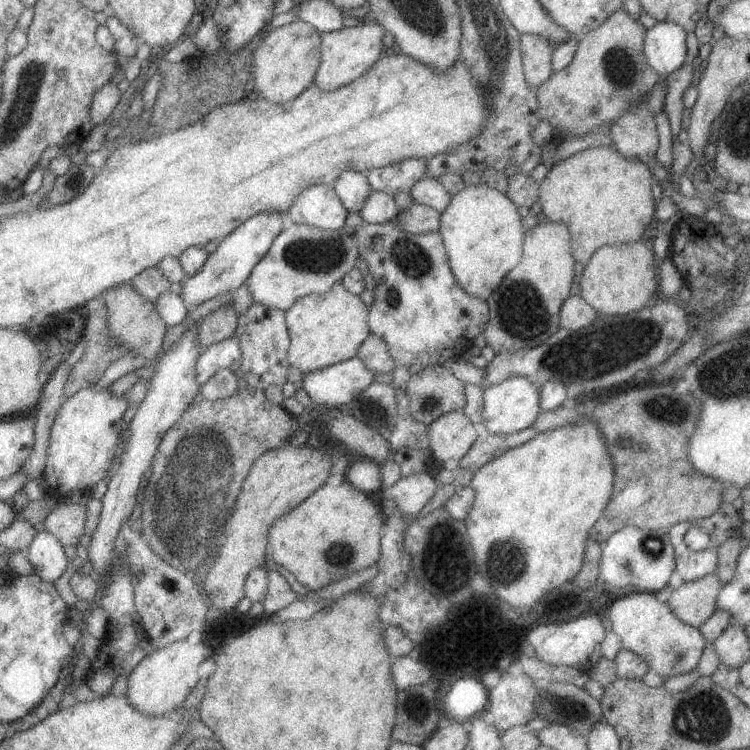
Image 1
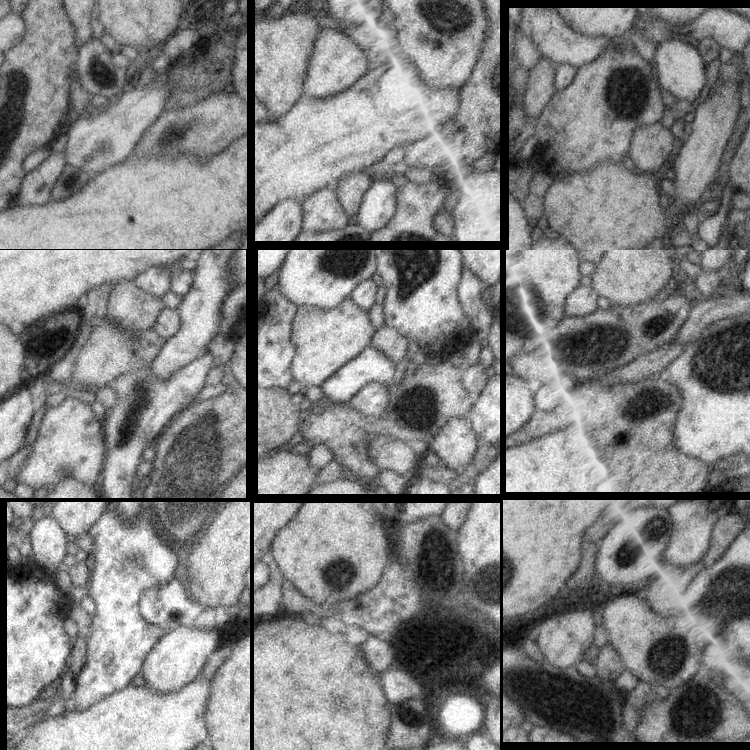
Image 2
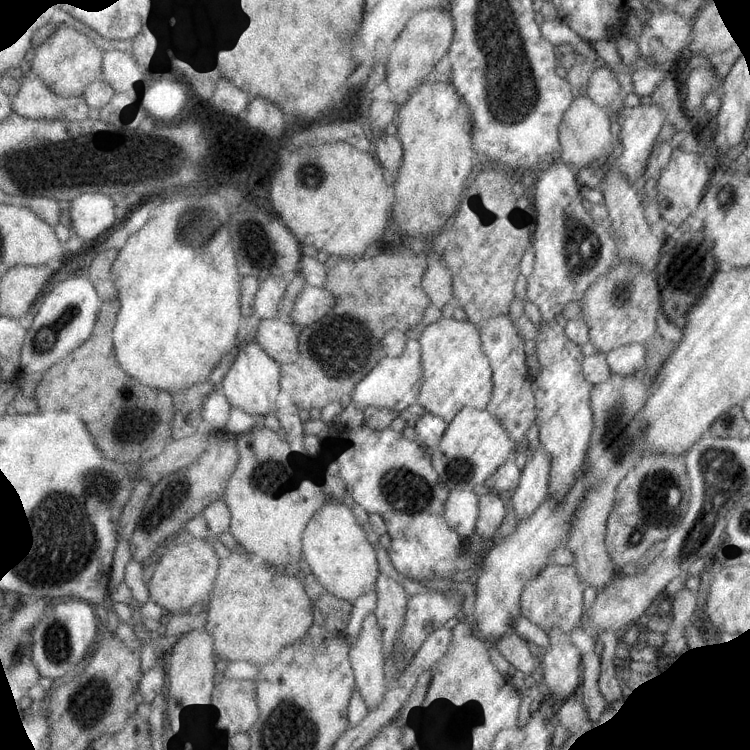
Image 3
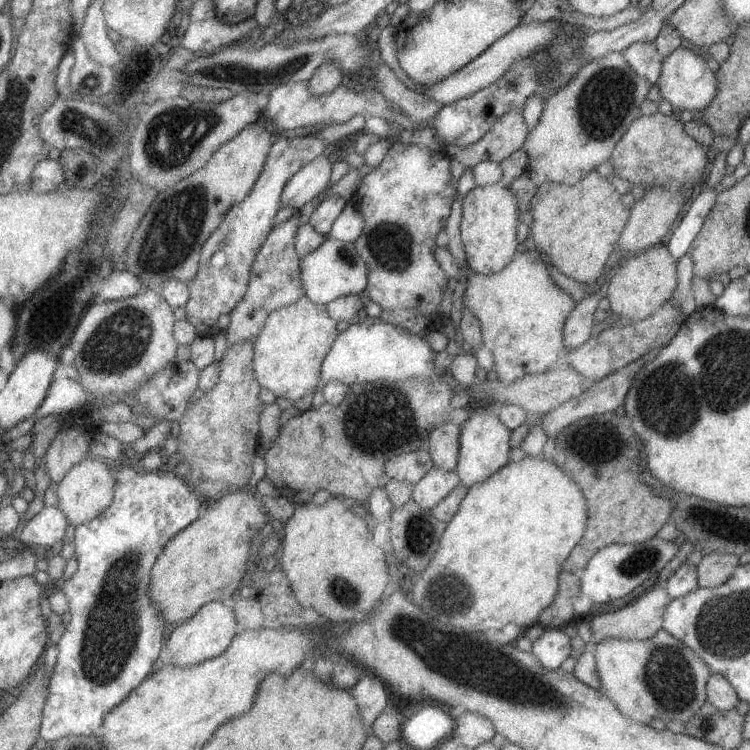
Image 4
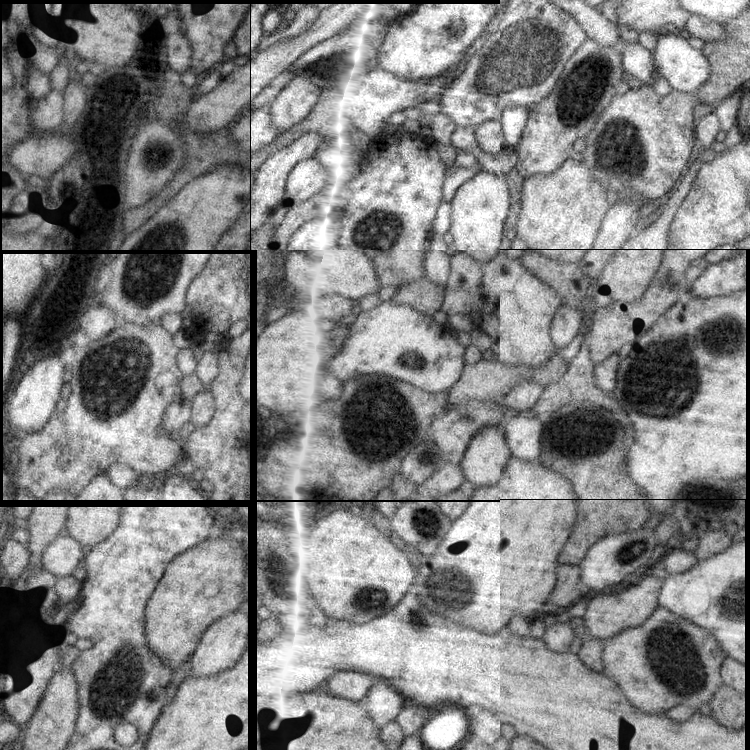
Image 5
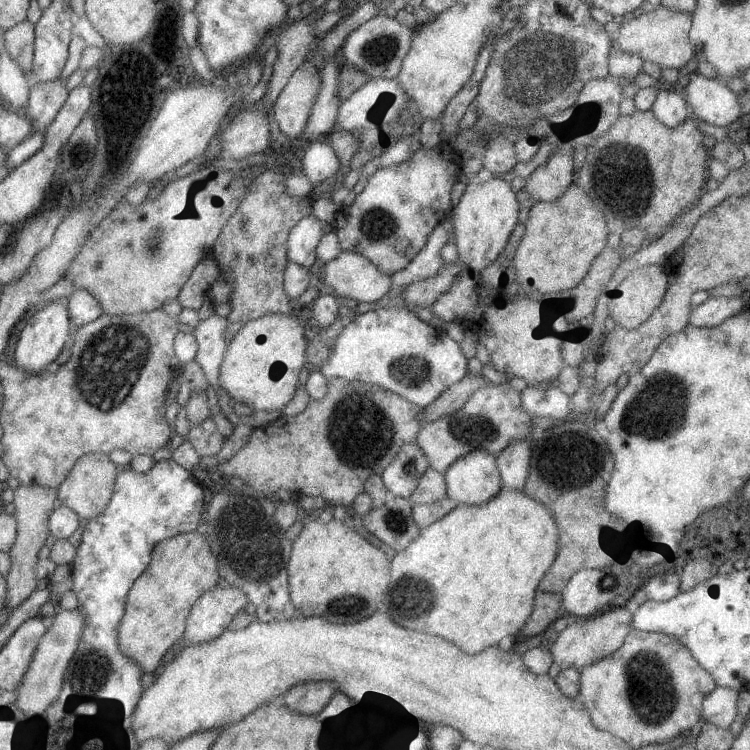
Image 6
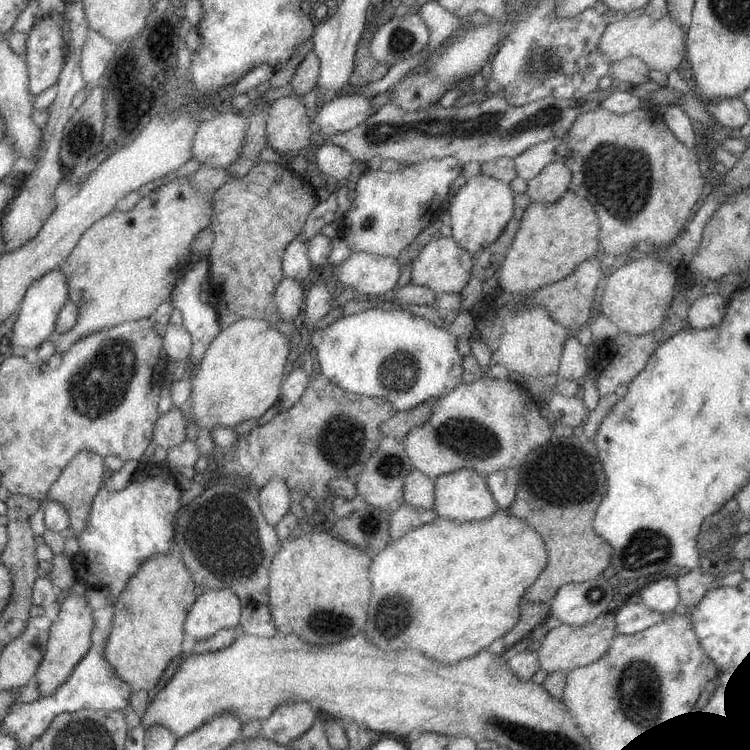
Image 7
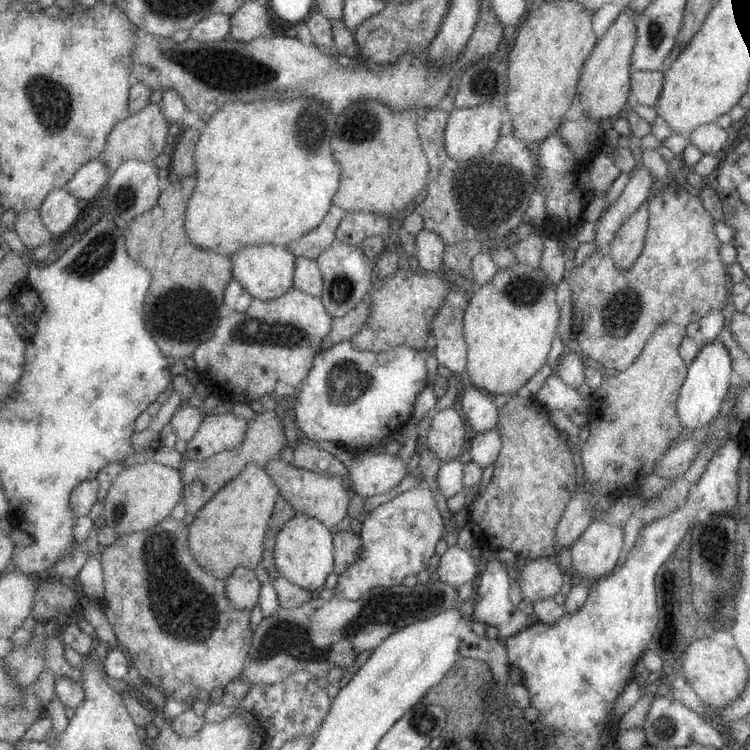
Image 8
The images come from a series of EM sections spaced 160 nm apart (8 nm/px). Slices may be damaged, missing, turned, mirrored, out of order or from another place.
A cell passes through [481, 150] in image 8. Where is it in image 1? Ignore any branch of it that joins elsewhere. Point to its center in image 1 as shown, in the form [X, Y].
[158, 685]

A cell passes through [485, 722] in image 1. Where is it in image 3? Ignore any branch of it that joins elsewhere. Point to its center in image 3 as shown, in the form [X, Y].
[121, 71]

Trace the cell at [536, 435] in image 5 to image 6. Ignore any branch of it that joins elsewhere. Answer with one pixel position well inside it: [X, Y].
[513, 461]

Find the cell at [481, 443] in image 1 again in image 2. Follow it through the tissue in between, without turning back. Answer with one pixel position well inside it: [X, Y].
[541, 423]

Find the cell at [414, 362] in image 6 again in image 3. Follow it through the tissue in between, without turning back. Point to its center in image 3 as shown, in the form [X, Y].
[393, 383]

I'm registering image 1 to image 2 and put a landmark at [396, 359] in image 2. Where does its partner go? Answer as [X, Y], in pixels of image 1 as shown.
[387, 361]

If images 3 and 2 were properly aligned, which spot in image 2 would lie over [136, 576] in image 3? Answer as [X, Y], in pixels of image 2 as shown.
[686, 292]

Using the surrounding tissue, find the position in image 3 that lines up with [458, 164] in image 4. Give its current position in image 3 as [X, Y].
[395, 601]

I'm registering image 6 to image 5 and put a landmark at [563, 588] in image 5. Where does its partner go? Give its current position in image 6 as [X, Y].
[554, 604]

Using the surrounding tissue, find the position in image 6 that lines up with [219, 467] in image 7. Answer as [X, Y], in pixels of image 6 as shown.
[237, 465]

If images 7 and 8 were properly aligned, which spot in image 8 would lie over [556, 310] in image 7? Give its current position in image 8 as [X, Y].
[211, 472]

